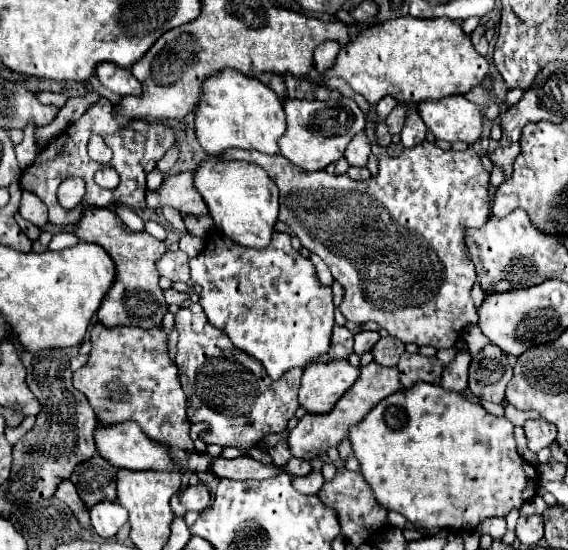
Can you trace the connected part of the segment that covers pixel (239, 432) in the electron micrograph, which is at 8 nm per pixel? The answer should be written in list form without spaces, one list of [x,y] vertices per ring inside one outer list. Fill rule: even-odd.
[[[198,303],[184,305],[174,317],[180,333],[176,365],[188,399],[188,415],[196,415],[202,423],[200,439],[204,443],[250,451],[268,433],[284,433],[298,409],[302,369],[296,367],[286,371],[278,381],[272,381],[256,359],[236,349],[224,331],[212,327]]]

